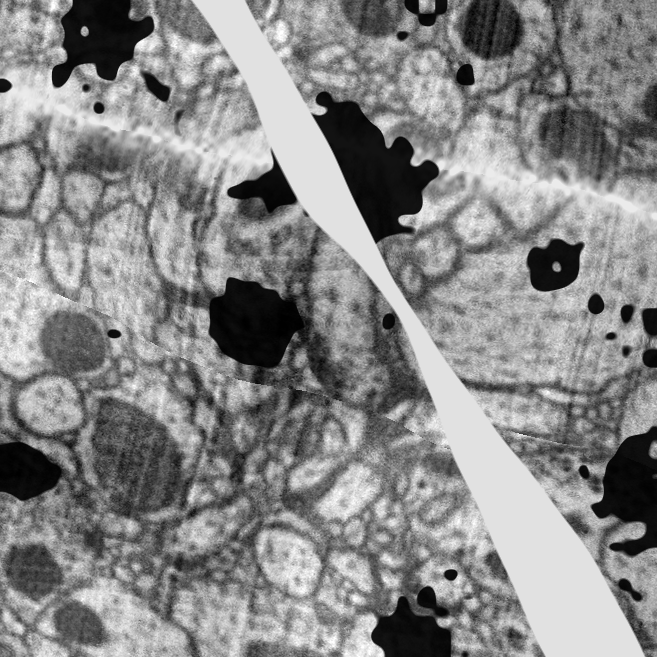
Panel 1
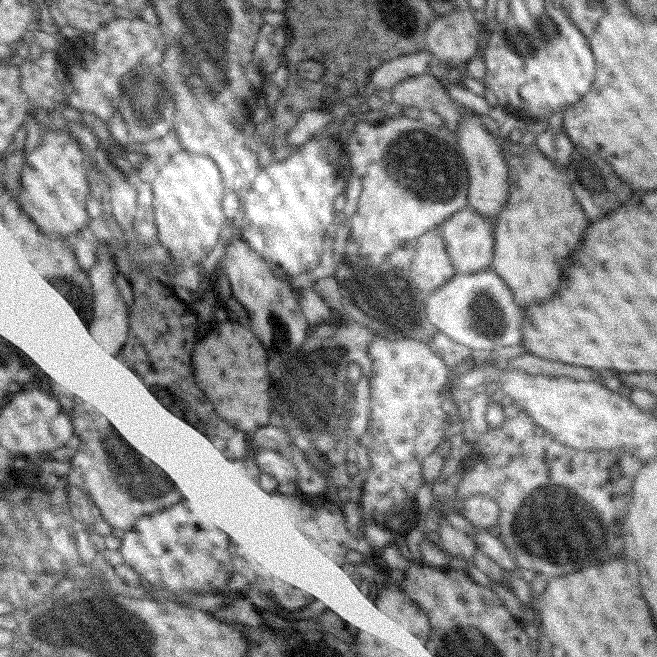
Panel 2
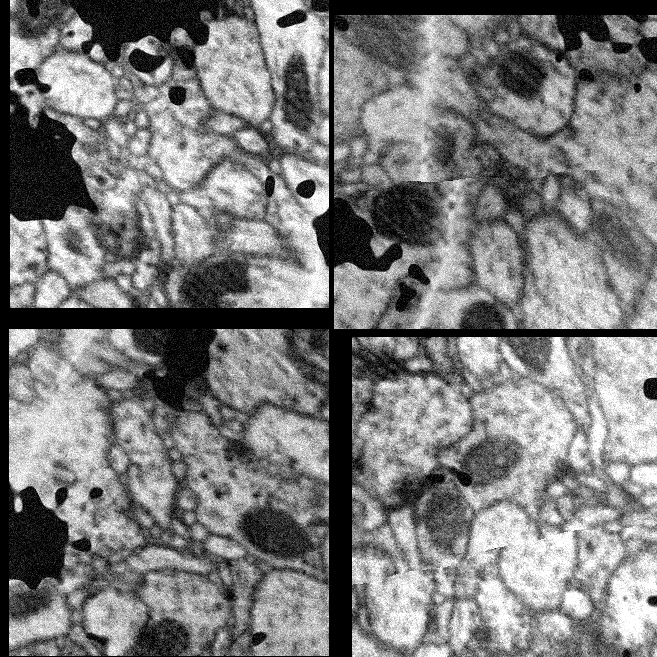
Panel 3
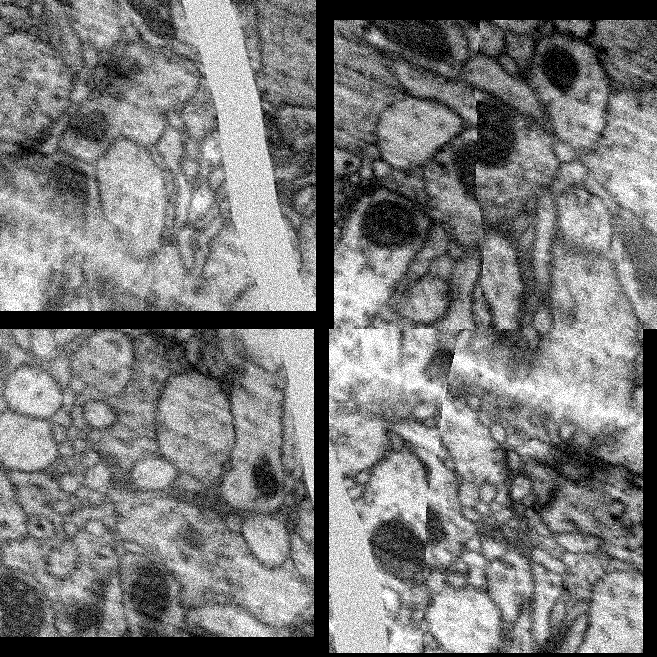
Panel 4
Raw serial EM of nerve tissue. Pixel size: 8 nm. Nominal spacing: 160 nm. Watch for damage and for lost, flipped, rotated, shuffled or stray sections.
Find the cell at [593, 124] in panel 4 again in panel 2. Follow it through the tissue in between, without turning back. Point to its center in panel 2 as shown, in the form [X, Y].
[540, 61]

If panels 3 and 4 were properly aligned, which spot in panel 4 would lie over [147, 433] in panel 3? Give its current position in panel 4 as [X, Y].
[471, 425]

